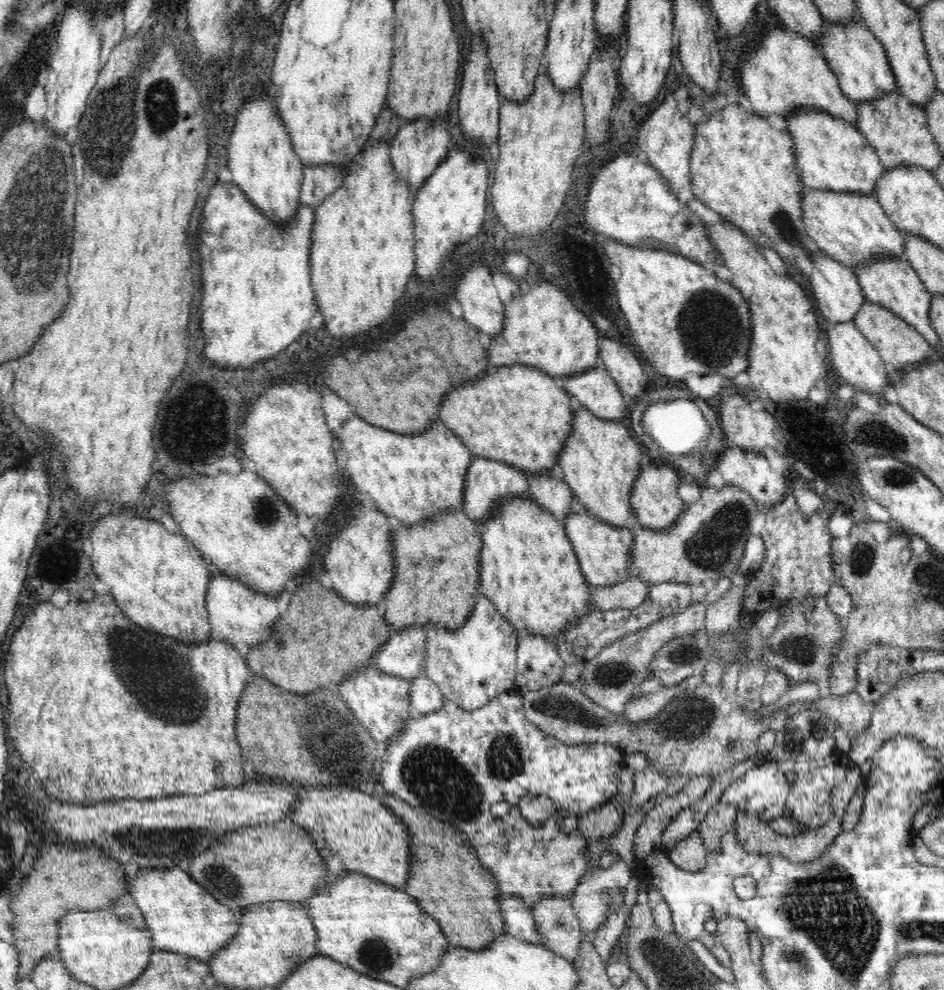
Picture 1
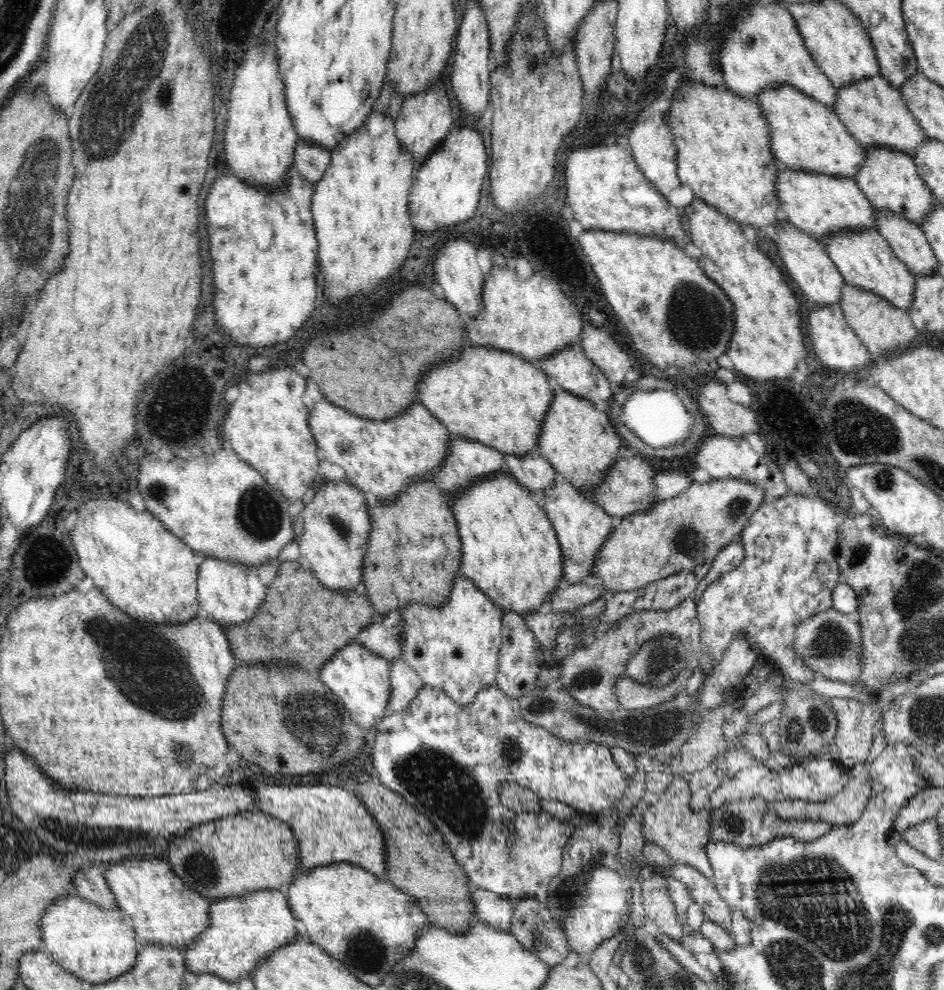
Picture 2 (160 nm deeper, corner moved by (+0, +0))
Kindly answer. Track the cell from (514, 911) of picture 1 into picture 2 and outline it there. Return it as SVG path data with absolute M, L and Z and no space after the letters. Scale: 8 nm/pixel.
M472 887L469 898L479 921L501 931L509 930L515 905L509 897Z

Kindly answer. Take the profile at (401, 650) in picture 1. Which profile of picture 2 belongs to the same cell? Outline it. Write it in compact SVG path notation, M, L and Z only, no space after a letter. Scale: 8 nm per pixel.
M399 611L374 614L370 621L370 624L359 630L356 640L388 662L401 658L403 620Z

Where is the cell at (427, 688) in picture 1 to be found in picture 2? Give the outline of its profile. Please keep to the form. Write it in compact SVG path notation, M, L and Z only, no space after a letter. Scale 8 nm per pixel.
M400 657L389 662L389 677L391 678L389 713L402 712L410 706L410 702L416 698L425 683Z

